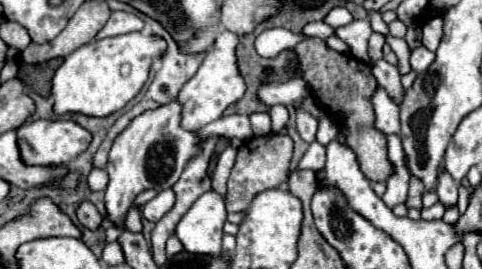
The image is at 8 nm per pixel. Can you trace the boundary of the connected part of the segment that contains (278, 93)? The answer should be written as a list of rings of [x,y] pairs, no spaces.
[[[291,79],[287,83],[265,83],[259,87],[259,99],[267,105],[293,105],[309,97],[307,83],[303,79]]]

